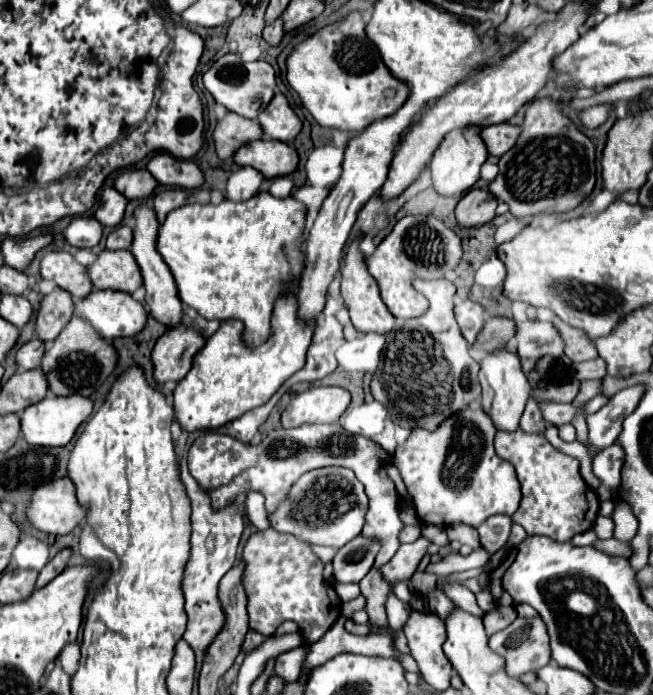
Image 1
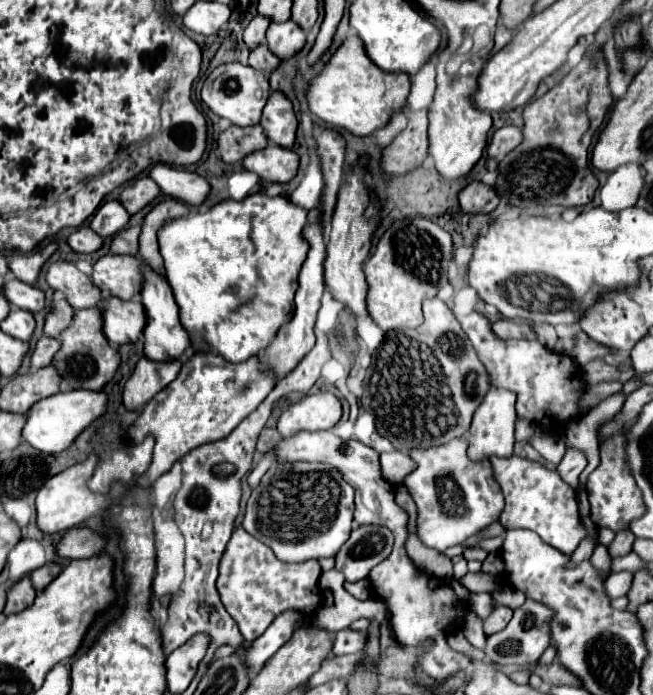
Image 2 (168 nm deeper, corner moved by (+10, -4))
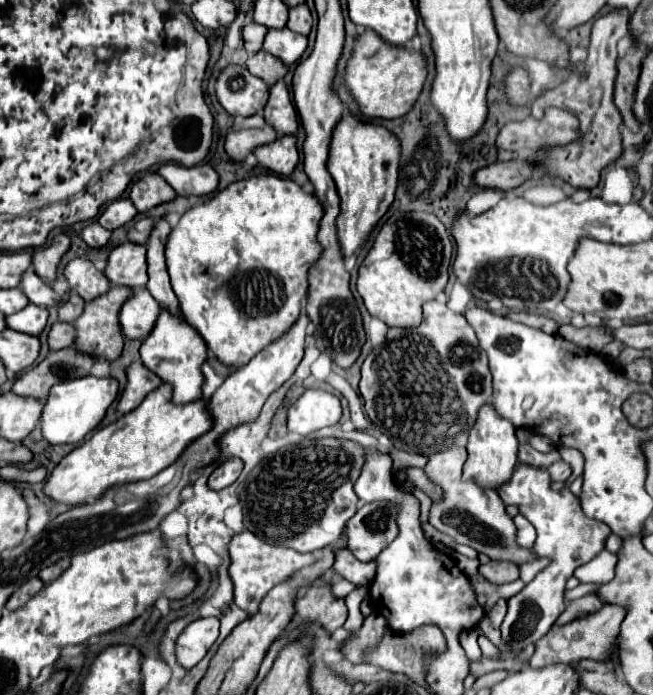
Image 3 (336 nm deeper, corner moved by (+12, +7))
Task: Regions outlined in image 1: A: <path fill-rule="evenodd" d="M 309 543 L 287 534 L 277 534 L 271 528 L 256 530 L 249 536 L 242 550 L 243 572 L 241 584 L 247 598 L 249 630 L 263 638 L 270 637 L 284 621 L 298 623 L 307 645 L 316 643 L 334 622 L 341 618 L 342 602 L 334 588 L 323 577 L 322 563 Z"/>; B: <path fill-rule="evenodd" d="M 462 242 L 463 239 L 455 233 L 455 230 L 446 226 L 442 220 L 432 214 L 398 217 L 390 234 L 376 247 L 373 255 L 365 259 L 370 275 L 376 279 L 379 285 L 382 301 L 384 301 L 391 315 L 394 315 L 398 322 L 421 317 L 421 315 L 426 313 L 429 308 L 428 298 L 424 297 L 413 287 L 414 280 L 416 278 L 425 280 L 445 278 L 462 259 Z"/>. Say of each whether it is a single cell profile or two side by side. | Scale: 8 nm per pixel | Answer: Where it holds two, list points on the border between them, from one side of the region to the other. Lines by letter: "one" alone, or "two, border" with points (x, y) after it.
A: one
B: one

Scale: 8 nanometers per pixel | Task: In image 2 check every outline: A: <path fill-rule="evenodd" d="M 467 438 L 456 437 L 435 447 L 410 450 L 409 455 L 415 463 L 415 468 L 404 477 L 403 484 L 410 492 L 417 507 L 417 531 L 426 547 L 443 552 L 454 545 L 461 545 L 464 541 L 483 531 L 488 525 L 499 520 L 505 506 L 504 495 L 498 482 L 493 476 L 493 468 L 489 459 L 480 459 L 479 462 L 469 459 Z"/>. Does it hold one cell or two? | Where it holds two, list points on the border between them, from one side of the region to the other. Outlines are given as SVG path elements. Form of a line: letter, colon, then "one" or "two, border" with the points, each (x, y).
A: one

